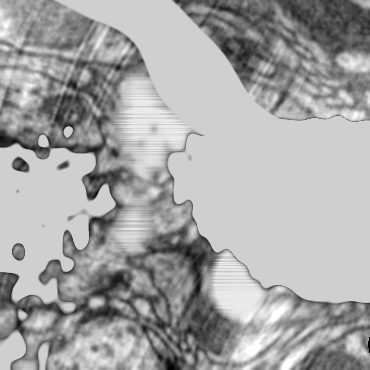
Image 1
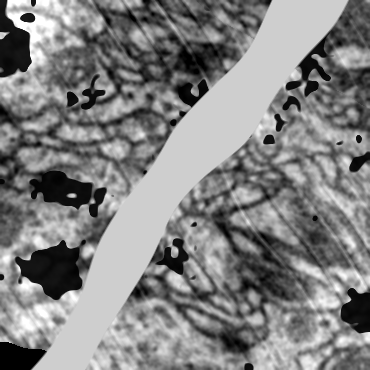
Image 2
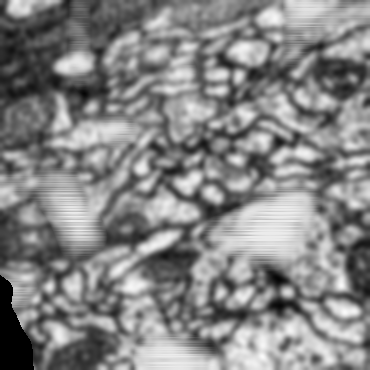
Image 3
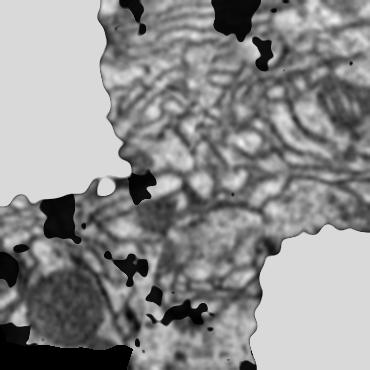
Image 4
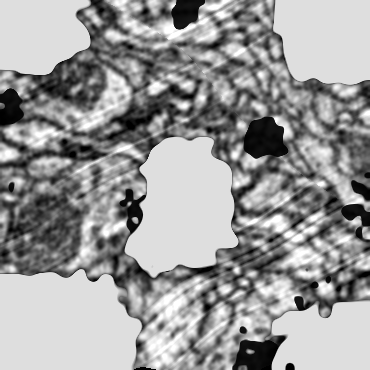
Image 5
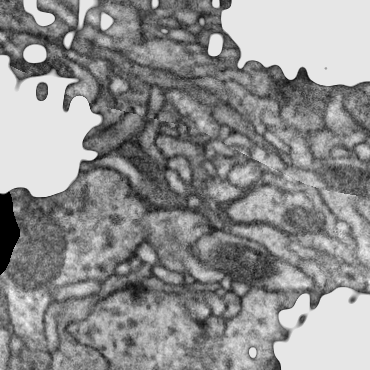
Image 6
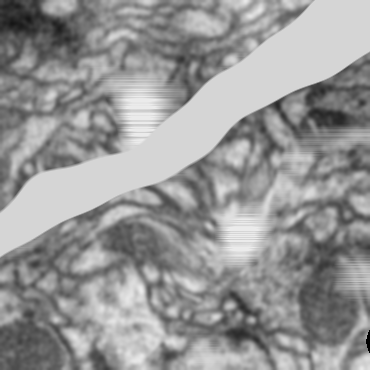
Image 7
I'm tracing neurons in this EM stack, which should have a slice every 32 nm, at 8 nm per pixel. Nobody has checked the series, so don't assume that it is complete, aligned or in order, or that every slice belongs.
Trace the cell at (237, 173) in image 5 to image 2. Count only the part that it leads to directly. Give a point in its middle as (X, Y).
(214, 205)

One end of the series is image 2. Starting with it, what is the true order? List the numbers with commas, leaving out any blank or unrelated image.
2, 1, 3, 4, 7, 6, 5

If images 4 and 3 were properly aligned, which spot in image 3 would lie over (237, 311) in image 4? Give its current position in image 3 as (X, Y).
(247, 329)

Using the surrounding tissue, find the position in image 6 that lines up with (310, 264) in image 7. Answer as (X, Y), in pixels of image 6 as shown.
(54, 211)

